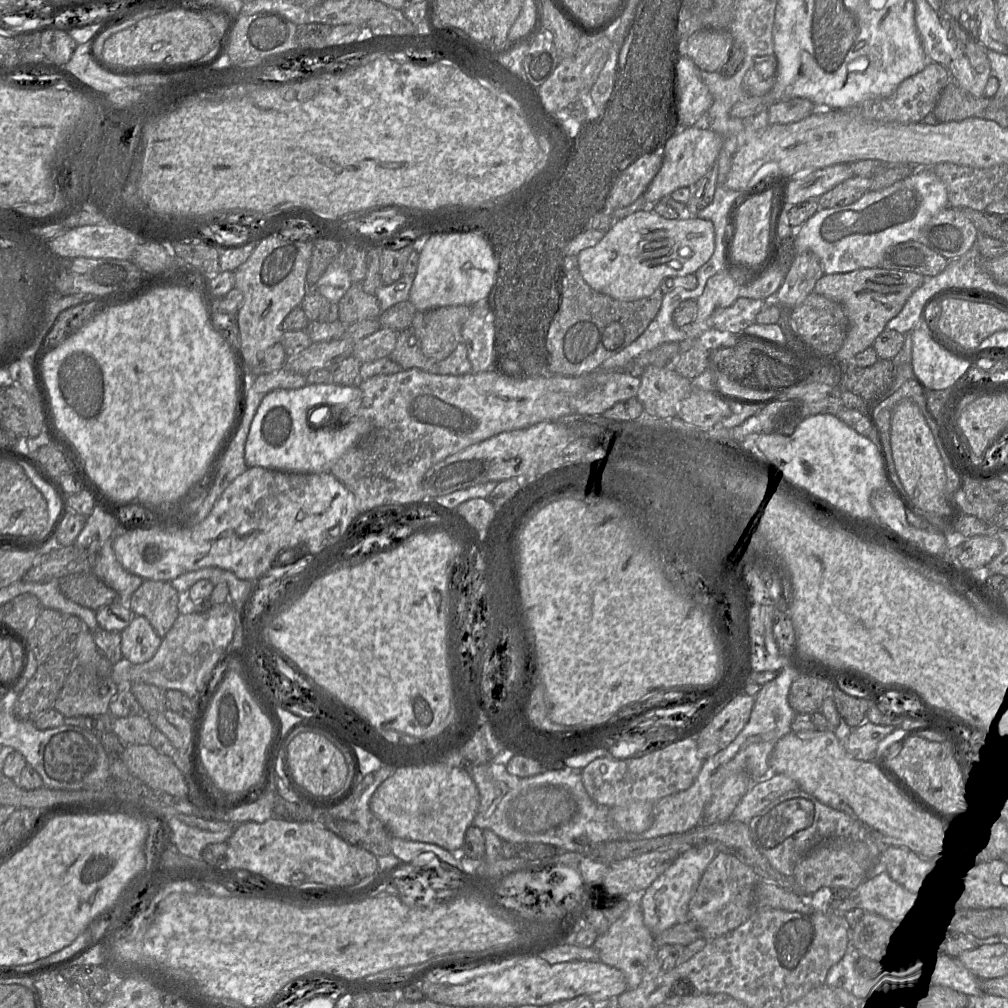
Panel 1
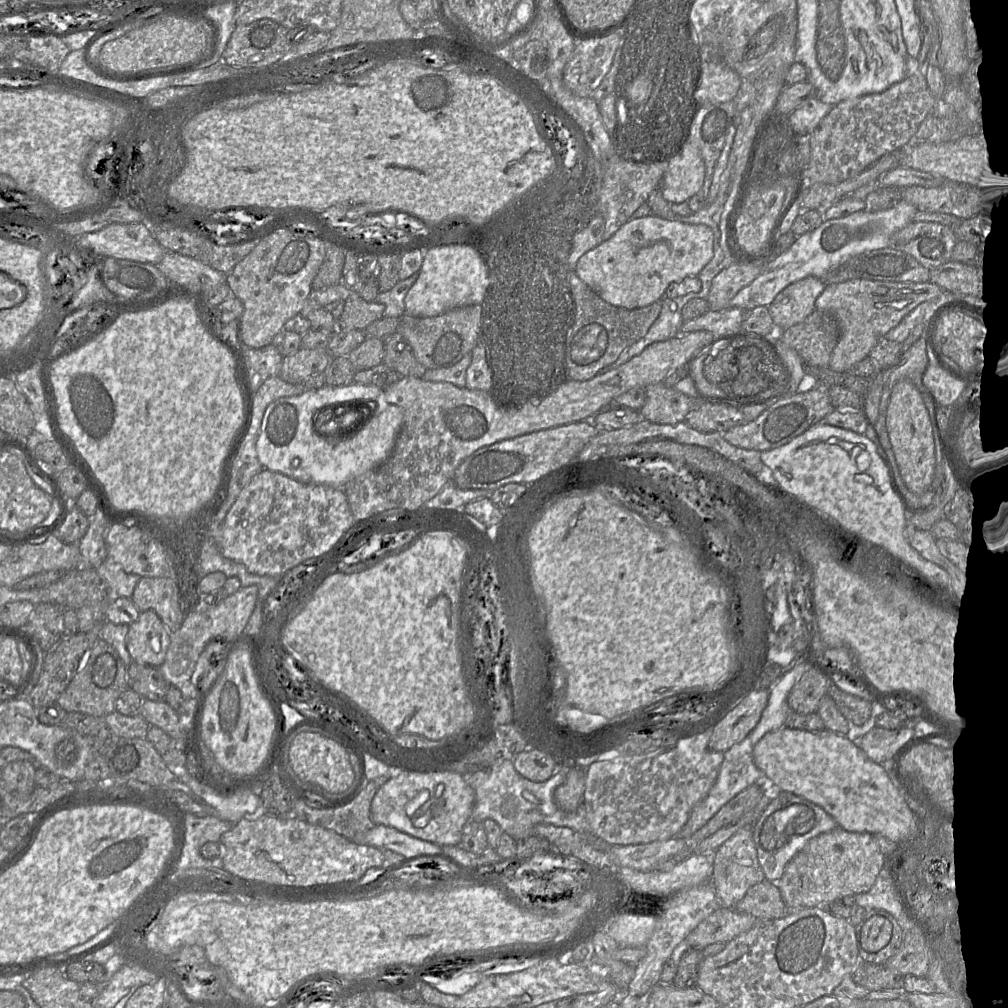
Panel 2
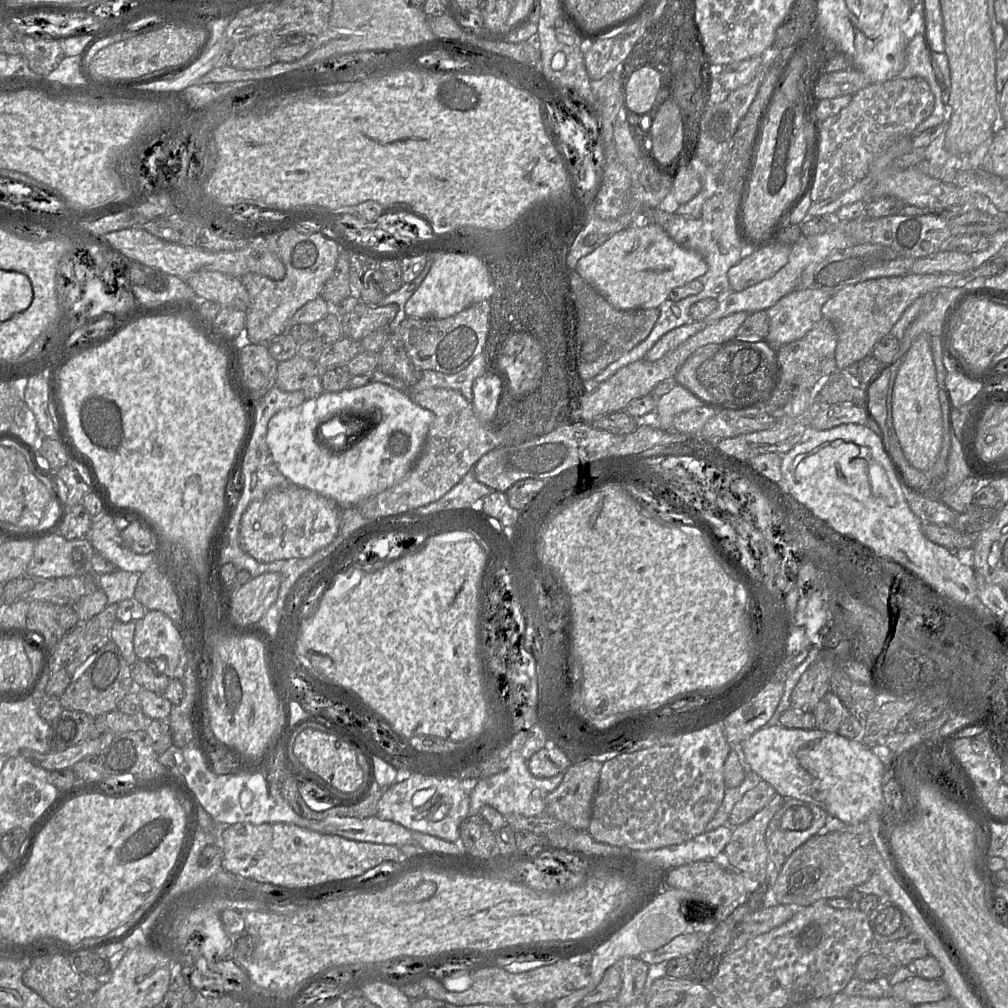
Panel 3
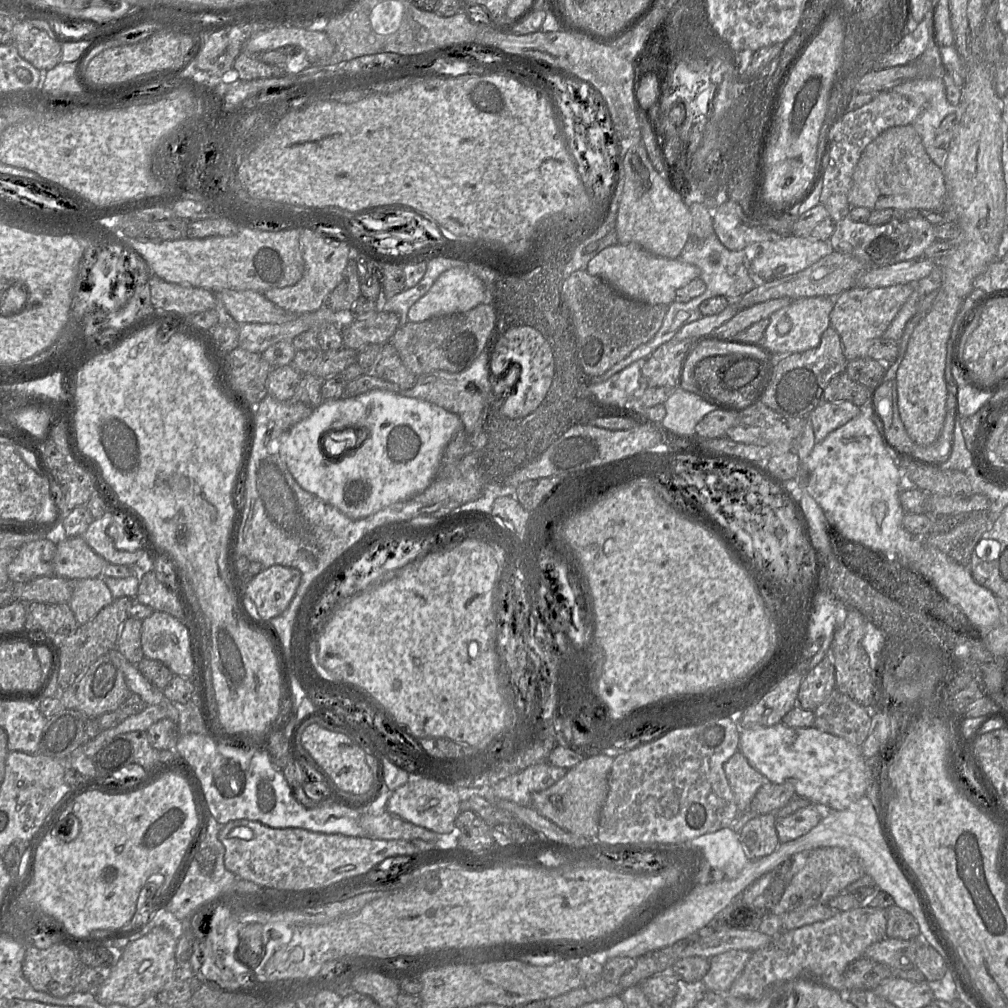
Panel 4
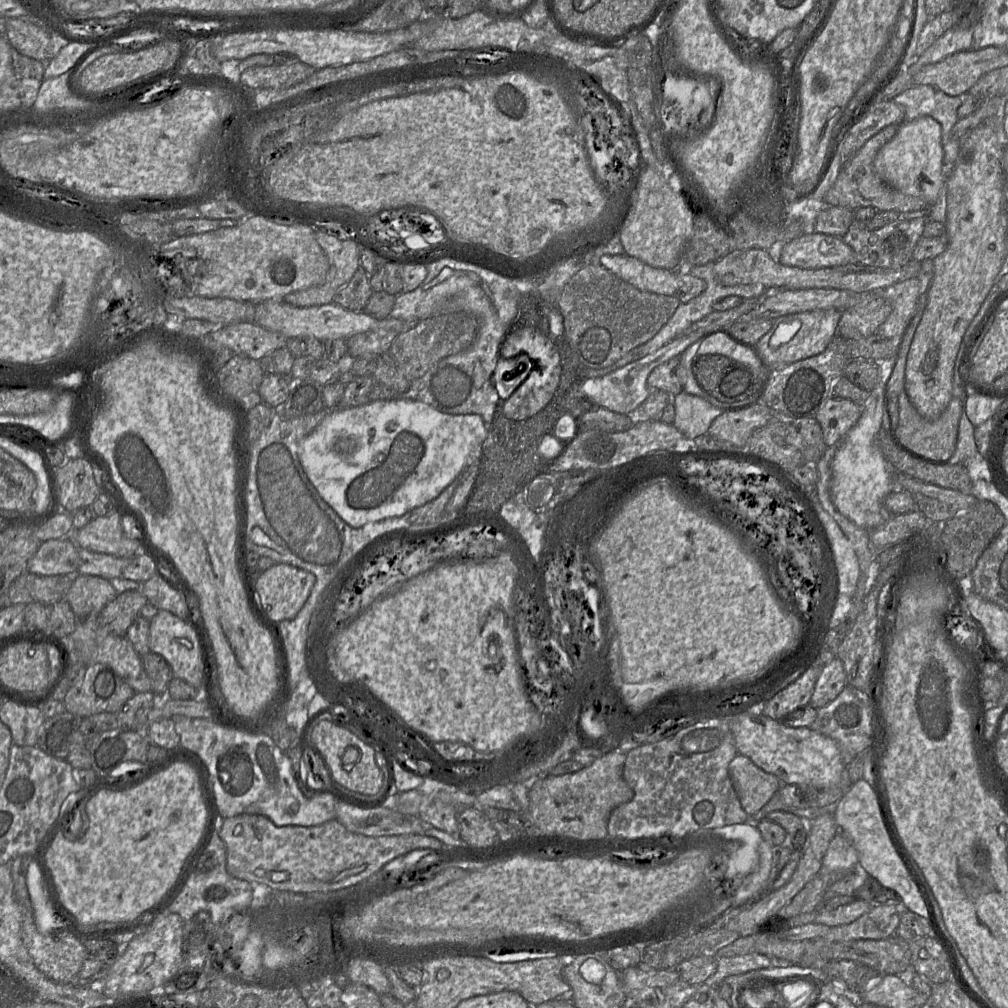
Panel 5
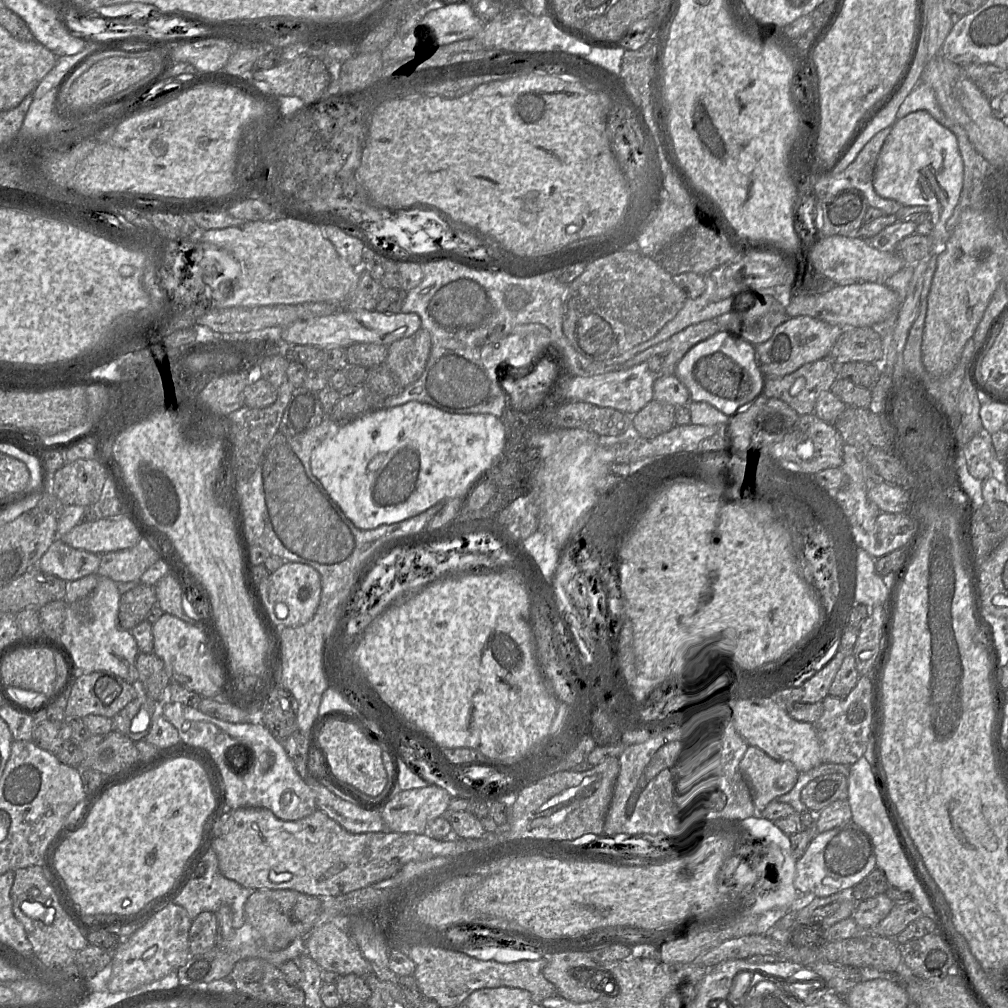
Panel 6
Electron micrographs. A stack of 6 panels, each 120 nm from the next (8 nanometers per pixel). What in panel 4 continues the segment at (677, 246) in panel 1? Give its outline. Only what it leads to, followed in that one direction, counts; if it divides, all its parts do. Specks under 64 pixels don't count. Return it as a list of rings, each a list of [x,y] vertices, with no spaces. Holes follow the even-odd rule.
[[[616,244],[599,252],[587,264],[586,272],[606,281],[619,294],[645,304],[669,305],[676,291],[700,276],[700,269],[678,258],[669,259],[650,253],[638,244]]]

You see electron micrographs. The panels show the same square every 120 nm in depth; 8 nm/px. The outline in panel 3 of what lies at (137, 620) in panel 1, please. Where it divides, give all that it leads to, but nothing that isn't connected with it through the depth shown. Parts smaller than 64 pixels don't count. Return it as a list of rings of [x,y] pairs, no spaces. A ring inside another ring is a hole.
[[[148,610],[136,622],[134,651],[138,659],[151,661],[159,673],[170,679],[176,677],[184,644],[180,627],[161,611]]]

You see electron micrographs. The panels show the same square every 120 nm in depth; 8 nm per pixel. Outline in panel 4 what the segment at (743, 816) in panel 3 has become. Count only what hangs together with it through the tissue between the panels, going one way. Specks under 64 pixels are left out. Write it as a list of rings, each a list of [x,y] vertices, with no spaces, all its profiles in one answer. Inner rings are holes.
[[[765,782],[756,792],[750,809],[764,815],[783,808],[796,794],[791,784]]]

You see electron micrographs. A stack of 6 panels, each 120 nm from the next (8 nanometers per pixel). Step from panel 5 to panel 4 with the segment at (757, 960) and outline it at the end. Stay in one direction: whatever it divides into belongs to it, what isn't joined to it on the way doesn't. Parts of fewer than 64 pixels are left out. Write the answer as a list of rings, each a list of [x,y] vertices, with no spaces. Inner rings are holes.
[[[729,950],[709,958],[710,968],[702,978],[708,991],[727,994],[735,979],[741,974],[753,952]]]

